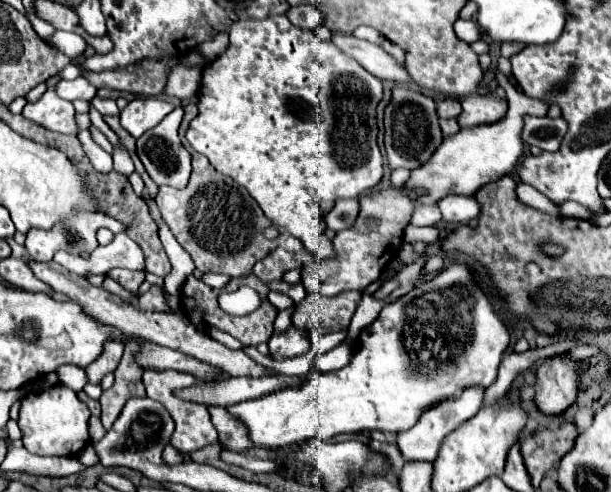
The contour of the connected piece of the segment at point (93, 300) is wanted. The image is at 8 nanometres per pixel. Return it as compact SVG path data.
M27 255L23 257L23 261L29 265L29 269L33 271L33 275L45 283L49 283L55 291L69 295L71 301L79 303L91 317L97 317L97 321L103 321L105 325L115 325L119 327L123 333L127 335L137 335L143 339L149 339L157 345L165 345L169 349L181 351L185 355L197 357L199 361L205 361L209 365L215 365L219 369L223 369L225 373L229 373L231 377L267 377L267 375L275 375L275 371L255 363L251 357L247 357L243 351L233 351L227 349L225 345L217 343L215 339L211 339L207 333L197 331L183 313L171 313L171 311L141 311L135 305L125 303L123 299L119 299L117 295L105 291L103 287L95 287L87 281L87 277L75 275L71 271L67 271L65 267L57 265L55 261L49 263L39 263L39 261L31 261Z

